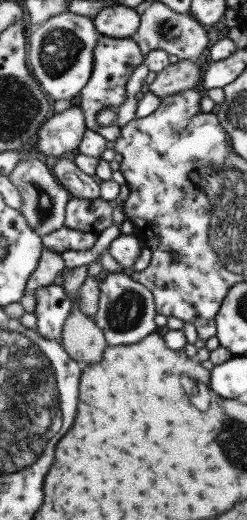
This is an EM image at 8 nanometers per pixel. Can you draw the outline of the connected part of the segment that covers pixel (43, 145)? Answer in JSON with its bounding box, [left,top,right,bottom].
[36,102,87,161]

